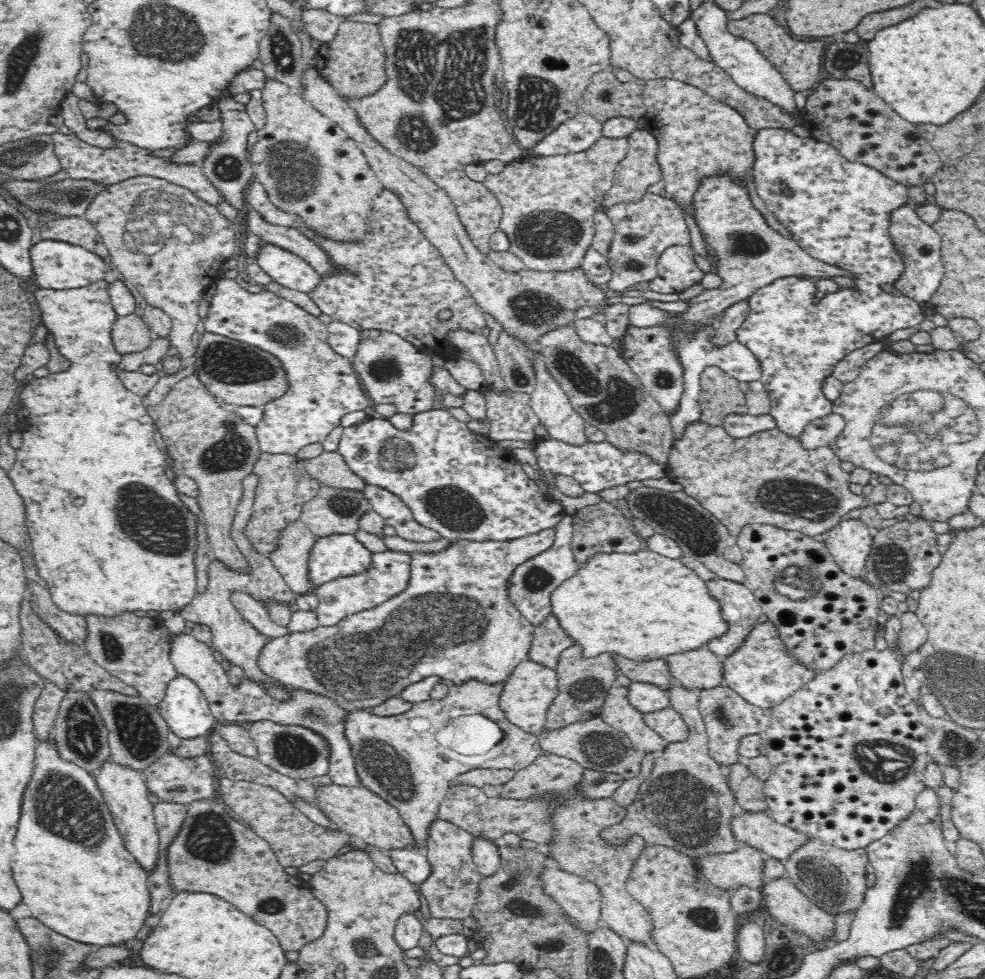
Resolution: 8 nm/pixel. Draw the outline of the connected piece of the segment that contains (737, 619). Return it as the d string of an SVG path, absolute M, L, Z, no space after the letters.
M714 578L706 580L705 584L709 594L720 605L720 614L724 621L726 621L726 625L728 625L728 630L724 634L720 634L720 636L708 641L706 648L716 653L720 662L723 662L725 657L730 656L744 642L744 638L750 634L750 631L754 630L754 627L763 618L763 612L753 593L742 582L734 582L726 578Z

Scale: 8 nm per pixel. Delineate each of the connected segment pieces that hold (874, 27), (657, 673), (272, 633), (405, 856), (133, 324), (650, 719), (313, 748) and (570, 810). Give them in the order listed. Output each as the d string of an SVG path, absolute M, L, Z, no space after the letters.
M918 2L902 6L902 8L892 8L886 12L874 12L862 18L862 22L856 26L856 34L862 40L872 40L876 36L878 30L894 26L896 22L902 22L904 18L912 18L912 14L918 14Z
M613 655L614 664L631 682L648 682L665 690L671 683L676 683L668 672L665 659L632 660L622 655Z
M235 591L231 595L232 604L238 609L238 612L254 627L269 638L276 638L286 635L289 632L288 627L281 627L272 621L266 609L262 607L260 601L256 601L247 593Z
M400 849L391 850L387 854L396 866L397 872L413 884L421 885L432 874L431 862L424 851Z
M135 313L118 316L110 335L114 348L121 355L142 352L152 340L148 325Z
M671 706L656 712L643 713L644 722L667 743L688 738L689 729L685 720Z
M266 719L251 723L248 733L257 748L255 757L272 770L309 782L316 776L328 774L331 748L324 737L310 728L295 724L281 725Z
M552 753L540 755L530 766L525 769L514 772L514 776L506 783L498 787L498 796L509 799L537 799L540 797L544 803L550 805L550 821L552 821L552 840L546 844L548 853L560 869L566 872L574 873L588 879L600 889L601 894L601 918L603 925L609 926L610 929L620 935L622 939L640 941L648 945L650 949L658 950L652 941L652 918L649 917L648 911L642 906L630 893L627 892L626 878L628 872L632 870L632 864L636 856L640 854L641 849L646 845L644 838L638 834L629 835L626 842L622 844L612 844L602 838L600 833L608 828L622 822L627 814L627 809L620 806L612 797L608 798L587 798L581 790L581 782L585 768L574 762L572 759L561 757Z

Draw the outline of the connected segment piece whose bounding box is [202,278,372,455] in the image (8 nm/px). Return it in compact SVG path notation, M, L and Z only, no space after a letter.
M218 278L215 283L217 292L213 296L207 315L202 319L204 330L252 344L269 352L280 360L286 373L288 390L280 398L275 398L262 406L262 420L255 426L261 451L297 455L302 446L323 443L337 426L341 426L342 417L346 414L369 410L372 407L372 403L368 401L360 388L351 359L342 357L329 345L327 324L322 323L317 316L270 291L248 293L234 279Z

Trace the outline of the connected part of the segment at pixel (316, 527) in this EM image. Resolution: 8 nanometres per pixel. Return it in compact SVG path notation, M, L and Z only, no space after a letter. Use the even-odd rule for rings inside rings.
M320 488L318 496L303 504L300 521L317 537L324 537L332 534L349 534L359 530L359 519L372 510L368 501L360 492L350 492L348 490L336 490L331 488ZM322 492L346 492L346 494L354 494L354 498L358 498L358 506L342 516L342 514L334 514L334 508L330 504L330 496L322 496Z

